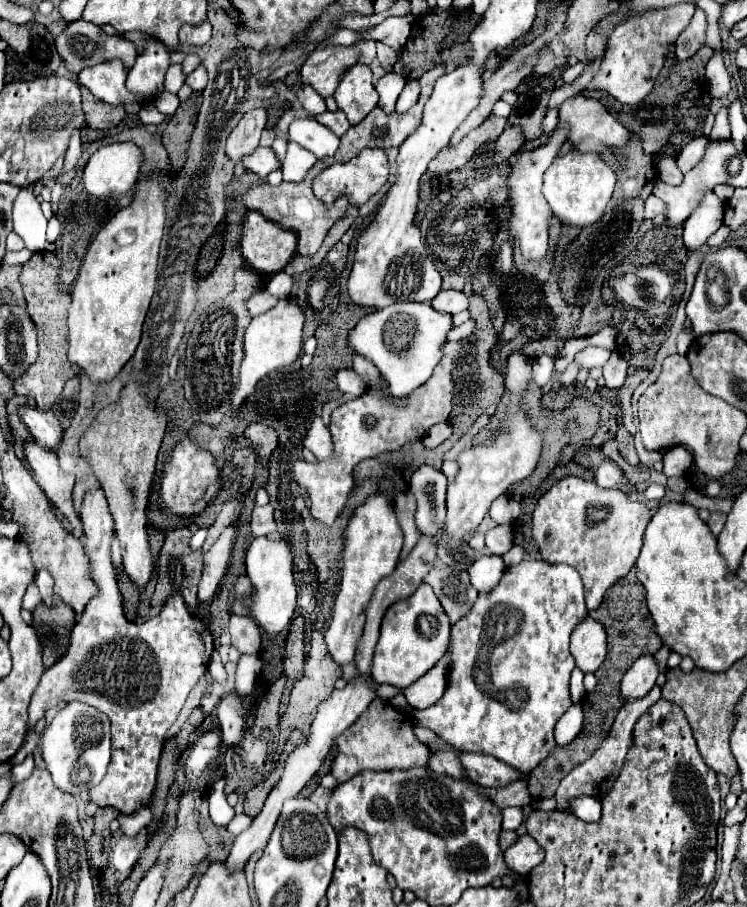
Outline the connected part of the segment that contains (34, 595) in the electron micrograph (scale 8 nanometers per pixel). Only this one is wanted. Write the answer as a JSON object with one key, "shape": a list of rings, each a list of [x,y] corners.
{"shape":[[[30,582],[30,584],[28,584],[28,588],[26,588],[26,592],[24,592],[24,598],[22,598],[22,608],[32,612],[40,602],[42,602],[42,598],[40,598],[38,586],[36,586],[34,582]]]}

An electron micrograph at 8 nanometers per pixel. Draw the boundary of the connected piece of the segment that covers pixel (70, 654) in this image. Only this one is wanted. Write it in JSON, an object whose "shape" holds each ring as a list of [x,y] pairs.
{"shape":[[[102,488],[86,494],[80,510],[80,518],[84,524],[82,542],[90,558],[90,576],[98,584],[100,594],[86,604],[86,610],[72,632],[72,640],[70,640],[68,652],[64,654],[64,660],[58,660],[58,664],[54,664],[42,674],[42,680],[28,706],[26,730],[30,732],[34,724],[44,716],[44,712],[60,702],[80,700],[102,710],[112,724],[112,760],[108,764],[106,776],[98,786],[94,786],[88,792],[88,796],[90,796],[90,802],[94,802],[96,806],[112,806],[120,814],[134,814],[136,810],[150,806],[152,802],[156,778],[158,778],[158,762],[164,748],[166,732],[178,718],[190,688],[206,672],[208,658],[214,650],[214,642],[212,642],[210,630],[188,612],[184,600],[180,600],[178,596],[172,596],[172,600],[168,600],[162,612],[154,616],[154,620],[146,620],[144,624],[128,622],[126,616],[122,614],[122,596],[114,580],[114,570],[110,560],[110,554],[112,554],[110,548],[114,540],[114,522],[112,522],[108,500]]]}

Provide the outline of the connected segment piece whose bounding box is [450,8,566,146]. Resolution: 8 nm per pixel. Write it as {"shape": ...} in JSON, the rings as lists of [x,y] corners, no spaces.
{"shape":[[[554,8],[554,12],[552,12],[552,20],[550,20],[550,24],[548,24],[548,28],[546,28],[546,32],[542,34],[542,36],[538,36],[534,42],[530,42],[530,44],[526,44],[524,48],[518,48],[494,74],[490,74],[490,76],[486,76],[484,78],[484,84],[482,84],[482,98],[480,98],[480,102],[478,102],[478,106],[468,114],[468,118],[460,124],[460,128],[454,132],[454,136],[452,136],[452,140],[450,140],[450,144],[452,146],[456,146],[470,130],[474,130],[474,128],[478,128],[488,116],[490,116],[490,112],[492,112],[492,106],[500,100],[500,96],[504,94],[504,92],[508,92],[508,90],[516,90],[516,86],[530,74],[530,68],[534,66],[534,62],[536,62],[536,52],[538,50],[542,50],[542,48],[546,48],[546,44],[548,44],[548,40],[556,34],[556,32],[560,32],[560,26],[564,24],[564,18],[566,18],[566,10],[564,8]]]}

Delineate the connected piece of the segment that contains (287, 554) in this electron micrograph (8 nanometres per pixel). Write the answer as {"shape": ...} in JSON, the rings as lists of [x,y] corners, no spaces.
{"shape":[[[254,538],[248,548],[246,568],[254,584],[254,598],[246,602],[250,606],[250,616],[268,634],[280,634],[290,624],[296,608],[296,584],[292,578],[292,544],[286,538]]]}

